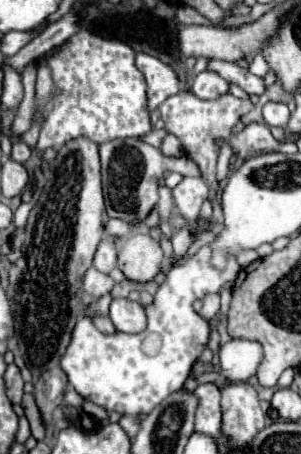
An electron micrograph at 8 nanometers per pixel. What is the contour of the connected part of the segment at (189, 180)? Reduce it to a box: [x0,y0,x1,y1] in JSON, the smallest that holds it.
[174,177,208,221]

